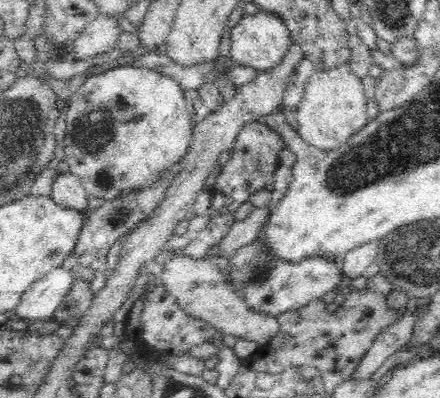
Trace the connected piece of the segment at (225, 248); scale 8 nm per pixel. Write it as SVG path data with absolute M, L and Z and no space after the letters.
M269 206L255 207L245 219L235 221L219 244L218 256L230 261L240 248L252 245L257 227L260 226L260 222L264 222L268 210Z

